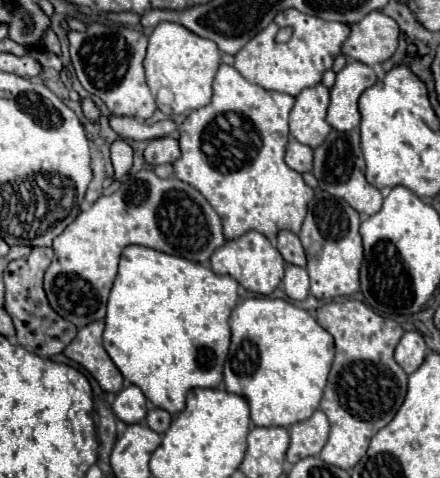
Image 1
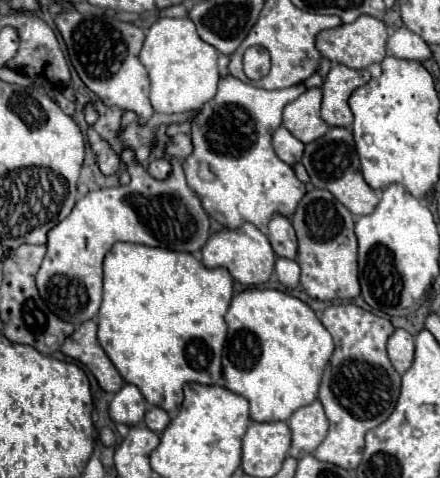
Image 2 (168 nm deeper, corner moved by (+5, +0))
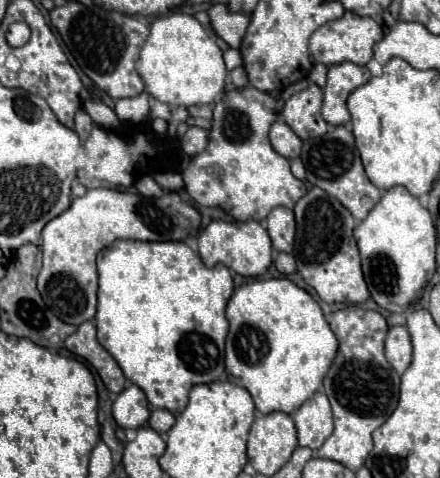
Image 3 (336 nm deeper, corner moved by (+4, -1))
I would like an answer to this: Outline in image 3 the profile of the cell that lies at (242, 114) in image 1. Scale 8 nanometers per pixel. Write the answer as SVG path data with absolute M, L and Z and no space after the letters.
M302 79L282 91L280 99L272 99L252 87L228 91L226 99L214 107L214 125L208 135L208 147L192 157L190 169L182 173L186 193L190 199L204 207L220 207L228 211L236 221L264 221L274 207L294 207L306 193L304 181L296 179L290 171L290 161L280 157L268 139L270 125L278 119L278 113L288 97L308 87Z

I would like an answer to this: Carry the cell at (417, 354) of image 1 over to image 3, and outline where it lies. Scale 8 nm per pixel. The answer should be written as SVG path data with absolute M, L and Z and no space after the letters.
M402 325L390 327L386 335L386 359L388 363L398 371L404 373L404 369L412 361L412 345L408 337L408 329Z

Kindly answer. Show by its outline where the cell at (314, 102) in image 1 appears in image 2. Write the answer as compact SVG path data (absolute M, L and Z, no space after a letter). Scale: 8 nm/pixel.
M309 88L297 100L285 106L283 110L283 126L303 144L317 140L323 136L329 126L319 116L321 108L321 90Z

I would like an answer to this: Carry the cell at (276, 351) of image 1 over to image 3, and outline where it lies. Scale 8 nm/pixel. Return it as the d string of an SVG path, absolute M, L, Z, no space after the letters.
M288 277L280 279L256 279L252 283L240 285L226 305L226 317L230 323L230 333L226 337L226 371L232 383L242 385L254 399L260 413L268 415L272 411L294 413L308 397L312 397L322 379L332 365L338 341L332 333L328 321L316 299L302 287L298 287Z

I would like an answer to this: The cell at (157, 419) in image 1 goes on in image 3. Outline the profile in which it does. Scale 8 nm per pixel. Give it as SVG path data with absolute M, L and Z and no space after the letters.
M152 409L152 413L150 413L150 419L148 419L148 425L154 429L154 431L158 431L160 435L164 435L172 425L174 425L174 415L170 413L170 411L166 411L166 409Z

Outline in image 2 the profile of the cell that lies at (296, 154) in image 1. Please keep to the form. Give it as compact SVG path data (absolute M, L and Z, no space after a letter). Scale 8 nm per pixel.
M279 126L273 134L273 148L275 148L275 154L289 166L301 162L301 156L303 156L303 142L299 142L291 132L287 132L287 128Z

